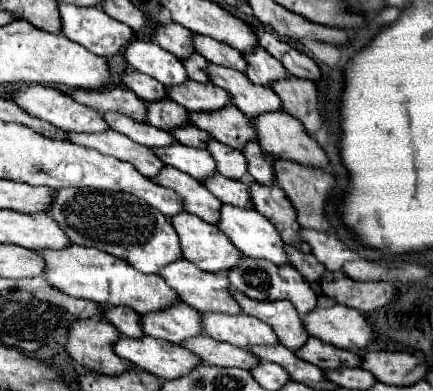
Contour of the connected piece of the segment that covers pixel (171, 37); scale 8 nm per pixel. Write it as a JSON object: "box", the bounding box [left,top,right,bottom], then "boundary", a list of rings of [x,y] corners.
{"box":[153,23,195,59],"boundary":[[[167,23],[167,25],[159,25],[159,27],[153,29],[155,43],[159,47],[163,47],[165,51],[173,53],[179,59],[185,59],[191,53],[195,53],[195,49],[193,49],[193,35],[195,33],[187,31],[179,23]]]}

